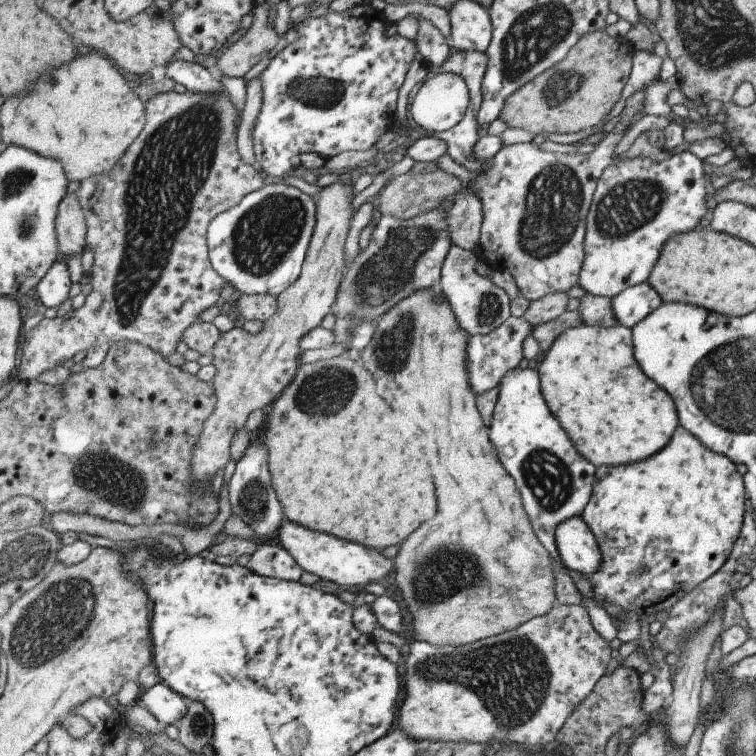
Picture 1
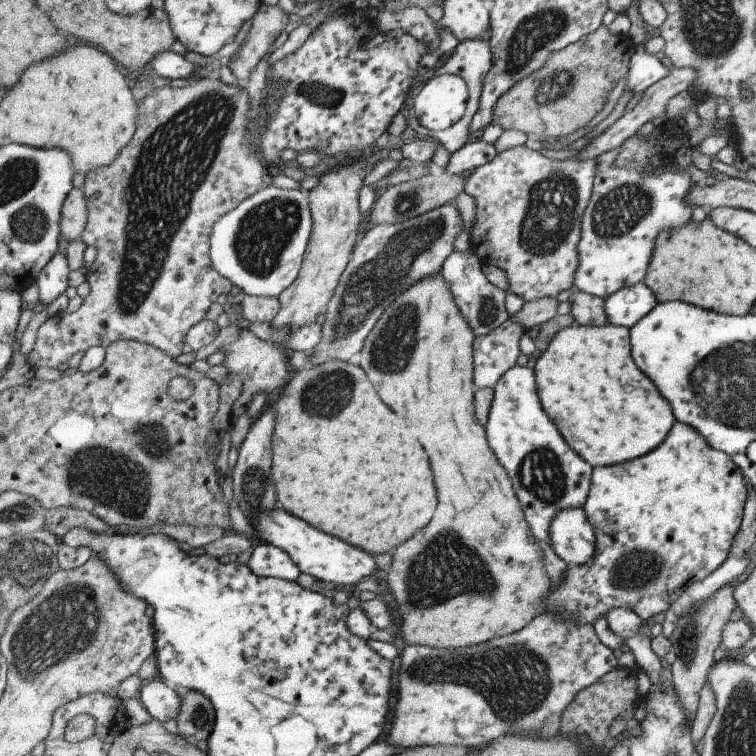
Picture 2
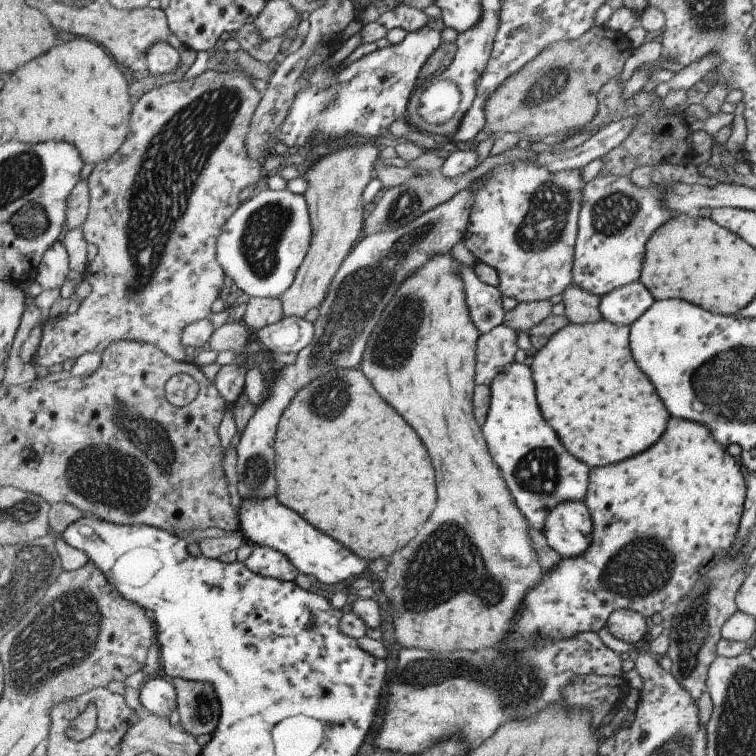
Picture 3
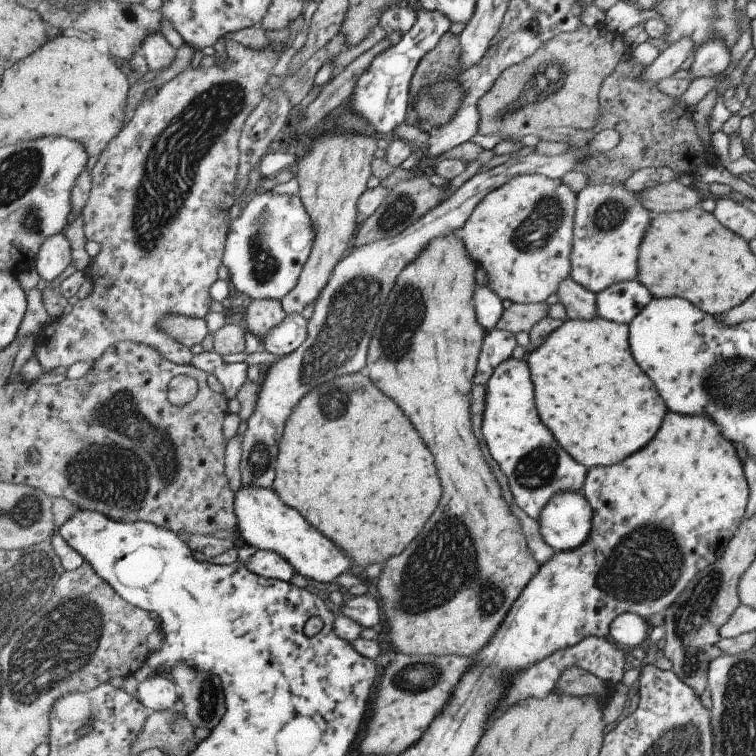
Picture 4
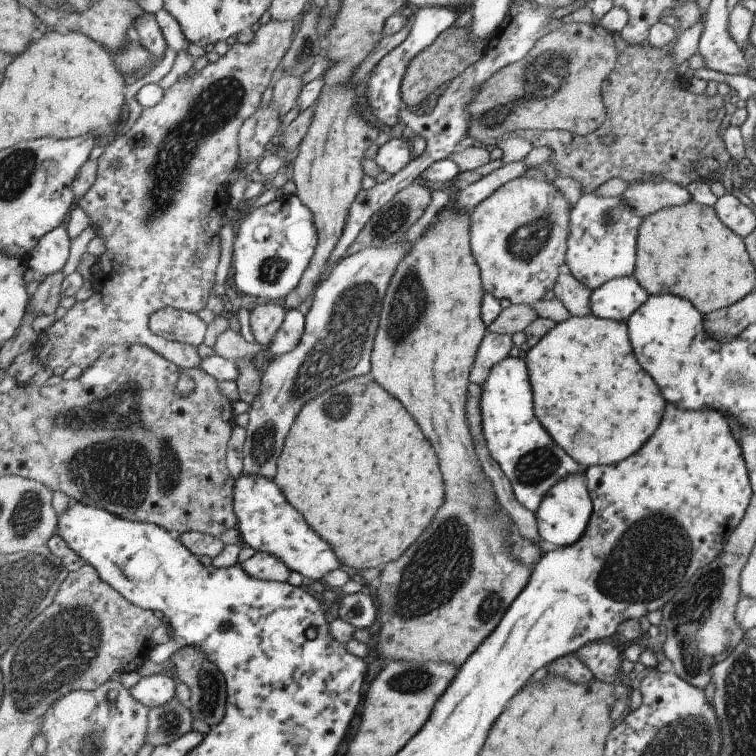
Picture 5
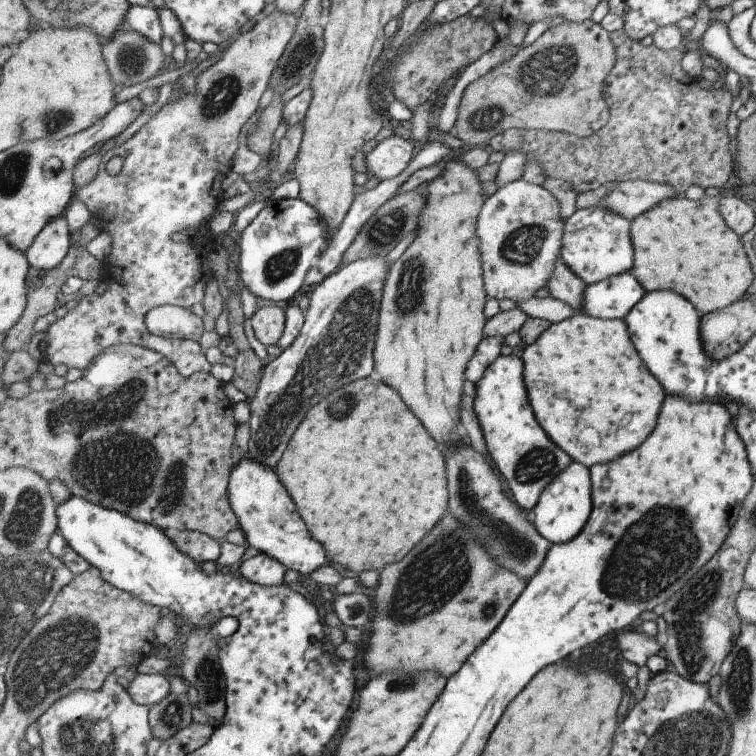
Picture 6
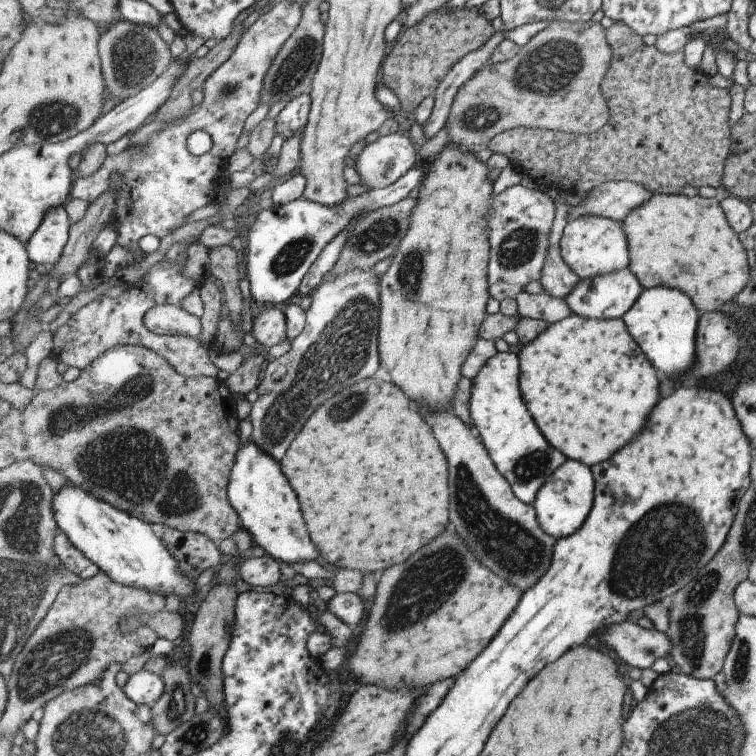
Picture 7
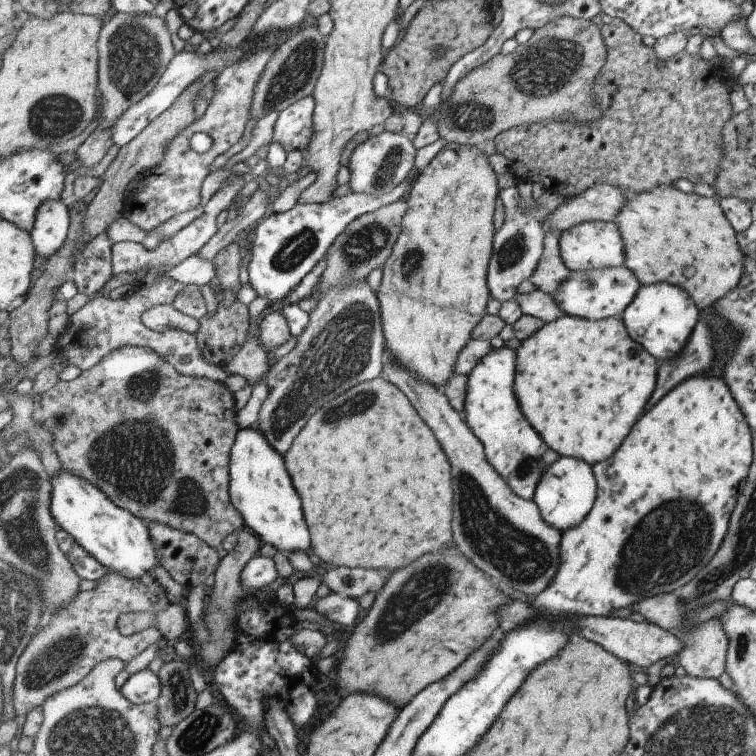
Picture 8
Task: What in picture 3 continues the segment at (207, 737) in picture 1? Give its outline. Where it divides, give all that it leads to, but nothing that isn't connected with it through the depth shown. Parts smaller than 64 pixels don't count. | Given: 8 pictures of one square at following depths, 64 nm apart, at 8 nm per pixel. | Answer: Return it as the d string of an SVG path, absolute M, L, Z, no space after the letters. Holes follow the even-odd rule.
M175 677L181 724L195 736L213 734L220 723L222 704L213 683Z

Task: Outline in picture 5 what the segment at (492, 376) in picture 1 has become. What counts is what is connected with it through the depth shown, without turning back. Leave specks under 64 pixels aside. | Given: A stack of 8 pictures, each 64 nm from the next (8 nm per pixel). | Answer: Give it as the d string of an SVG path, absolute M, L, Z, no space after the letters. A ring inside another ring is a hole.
M488 331L477 353L476 362L472 366L472 382L483 386L490 377L493 368L509 356L511 348L513 348L511 335Z

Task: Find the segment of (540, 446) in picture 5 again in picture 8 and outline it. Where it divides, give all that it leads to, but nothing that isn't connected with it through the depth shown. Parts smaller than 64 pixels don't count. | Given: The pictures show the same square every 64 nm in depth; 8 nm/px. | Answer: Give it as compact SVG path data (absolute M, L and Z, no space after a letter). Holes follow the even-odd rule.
M505 346L494 349L468 376L469 388L465 400L467 412L463 418L484 444L489 462L507 480L513 492L520 498L534 501L537 486L548 472L549 466L561 460L561 454L551 450L525 418L524 408L516 396L517 370L516 352L513 352L513 348Z

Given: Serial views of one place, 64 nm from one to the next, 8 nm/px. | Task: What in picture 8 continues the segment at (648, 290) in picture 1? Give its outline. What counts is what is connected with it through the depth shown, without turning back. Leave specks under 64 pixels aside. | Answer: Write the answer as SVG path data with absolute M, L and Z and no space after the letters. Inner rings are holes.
M628 267L609 268L605 270L587 270L573 272L555 292L555 302L567 312L567 315L583 319L601 321L607 318L623 318L625 310L635 301L640 292L639 280Z

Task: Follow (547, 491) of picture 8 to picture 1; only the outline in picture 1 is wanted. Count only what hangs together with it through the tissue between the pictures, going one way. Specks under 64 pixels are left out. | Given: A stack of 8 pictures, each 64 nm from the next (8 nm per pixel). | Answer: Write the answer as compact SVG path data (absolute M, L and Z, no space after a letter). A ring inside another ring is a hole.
M582 515L560 522L556 543L564 566L583 576L592 577L603 566L604 556L596 534Z

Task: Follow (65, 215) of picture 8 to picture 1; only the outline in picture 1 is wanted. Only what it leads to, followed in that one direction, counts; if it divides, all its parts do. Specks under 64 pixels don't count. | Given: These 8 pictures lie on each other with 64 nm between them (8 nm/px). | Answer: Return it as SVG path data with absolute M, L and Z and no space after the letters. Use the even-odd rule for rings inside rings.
M56 262L36 286L36 292L45 307L63 304L71 292L72 276L65 262Z

